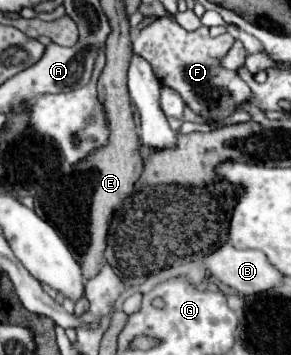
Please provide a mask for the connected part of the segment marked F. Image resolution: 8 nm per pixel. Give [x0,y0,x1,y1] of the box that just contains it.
[134,18,252,128]

